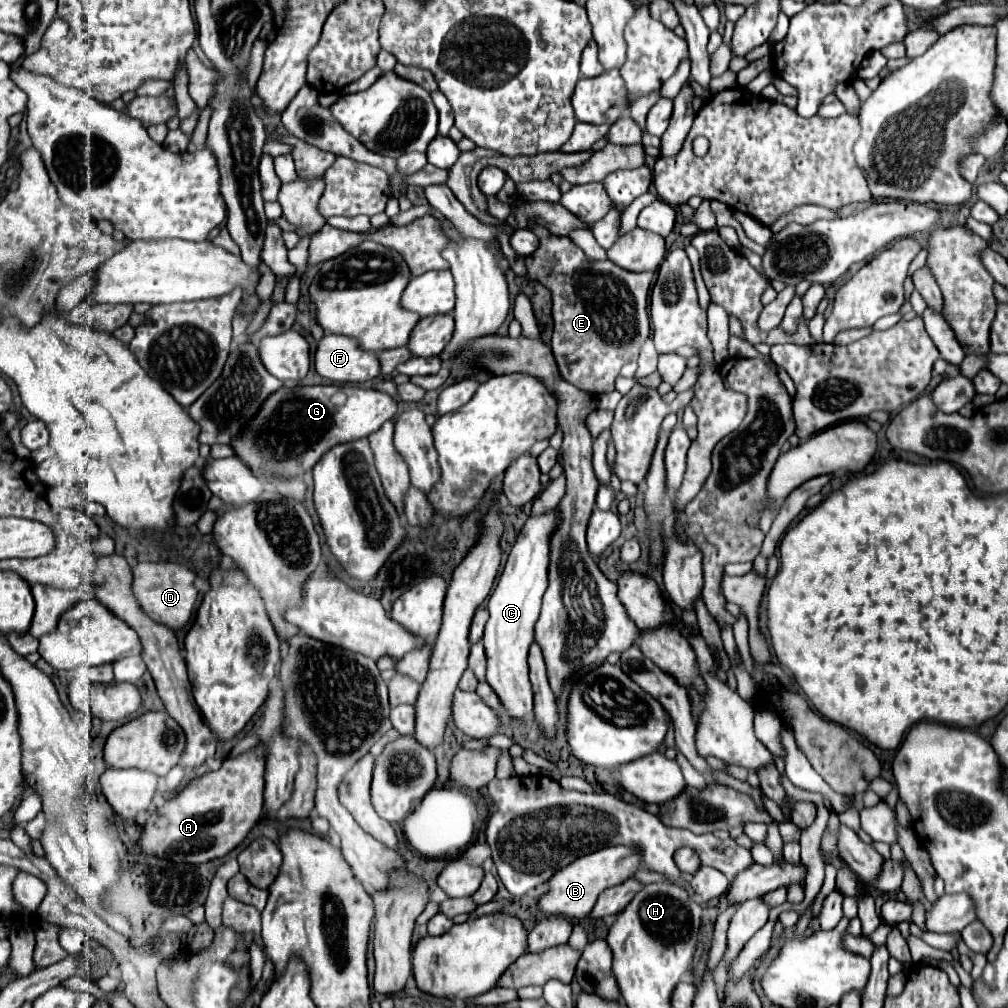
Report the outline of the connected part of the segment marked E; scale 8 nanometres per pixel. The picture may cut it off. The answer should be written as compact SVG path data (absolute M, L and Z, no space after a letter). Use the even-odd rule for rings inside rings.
M533 226L533 232L541 238L541 244L529 262L529 278L543 282L553 292L553 356L565 382L581 388L591 396L599 396L615 390L615 378L627 360L637 360L641 344L649 336L647 298L653 284L653 272L633 274L613 262L591 262L581 248L577 248L567 236L551 236L545 228Z

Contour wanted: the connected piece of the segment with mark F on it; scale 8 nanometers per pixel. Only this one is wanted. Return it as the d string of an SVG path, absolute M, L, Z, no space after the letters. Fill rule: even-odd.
M325 334L317 346L315 370L337 384L363 384L381 376L381 362L377 354L361 350L359 340Z

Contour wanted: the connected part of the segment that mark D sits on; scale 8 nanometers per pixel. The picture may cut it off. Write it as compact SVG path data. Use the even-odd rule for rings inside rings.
M141 562L133 568L133 592L141 608L157 622L179 630L191 620L191 612L197 602L197 588L195 588L195 574L173 562Z

